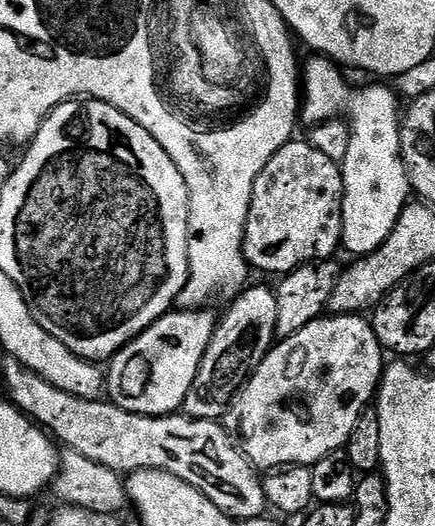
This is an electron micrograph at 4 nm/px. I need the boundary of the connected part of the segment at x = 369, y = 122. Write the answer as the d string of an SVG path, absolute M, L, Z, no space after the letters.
M322 56L311 57L313 58L309 59L308 62L305 62L305 65L301 70L301 118L304 123L307 121L311 122L310 124L334 122L336 120L345 119L345 123L350 130L351 136L349 138L348 151L345 152L345 156L341 161L343 167L343 240L341 246L344 251L347 249L348 252L351 253L351 256L372 254L373 252L377 252L377 248L381 248L383 241L385 241L393 232L393 228L397 224L401 212L408 206L409 199L413 194L411 181L407 175L407 166L403 163L403 149L401 148L401 132L399 131L401 125L401 106L399 110L399 102L401 102L401 98L392 87L391 91L387 86L363 86L360 90L351 90L350 84L343 79L344 71L340 69L336 63L332 62L330 58Z

